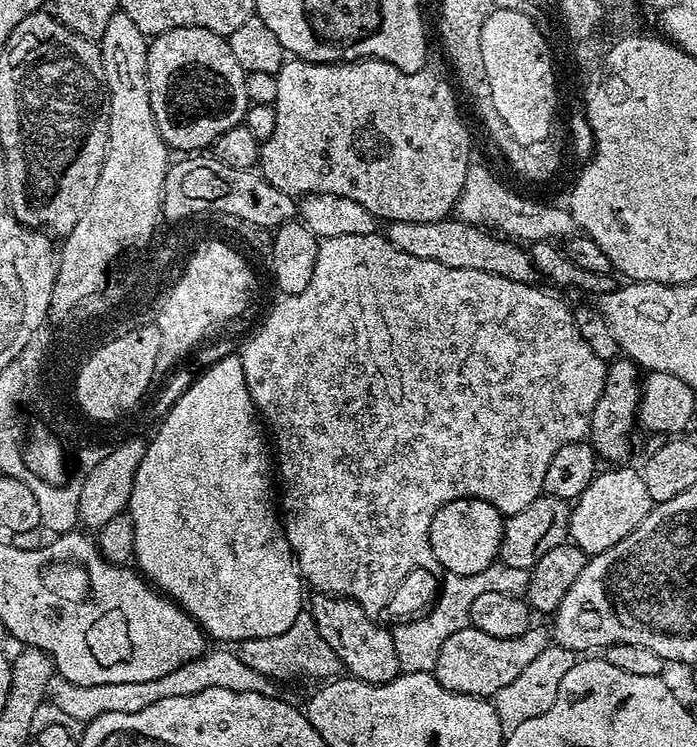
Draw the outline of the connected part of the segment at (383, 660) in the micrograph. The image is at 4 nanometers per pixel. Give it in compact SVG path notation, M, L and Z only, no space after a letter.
M316 592L313 597L310 611L318 634L326 638L326 646L334 650L343 671L349 677L367 684L385 684L401 675L393 633L388 628L384 629L373 613L366 611L358 602L347 600L345 596L328 596L324 592Z

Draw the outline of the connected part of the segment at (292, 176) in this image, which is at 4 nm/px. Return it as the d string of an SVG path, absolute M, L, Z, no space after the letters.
M295 58L285 59L284 65L276 73L278 82L278 98L275 102L276 121L274 134L266 138L260 145L259 171L270 182L270 186L278 186L286 194L303 198L305 196L321 196L322 194L338 194L342 198L352 198L358 206L366 206L370 214L381 221L391 222L434 222L445 219L455 209L456 199L462 194L462 186L466 182L469 164L473 163L473 137L463 126L465 117L460 114L456 105L456 96L452 93L451 83L442 78L431 77L428 72L403 72L385 60L351 60L348 64L315 64Z

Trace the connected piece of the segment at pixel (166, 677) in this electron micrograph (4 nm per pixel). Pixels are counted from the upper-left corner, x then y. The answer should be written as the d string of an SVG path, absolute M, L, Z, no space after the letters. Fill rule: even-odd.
M205 651L203 656L194 658L178 670L170 670L170 674L162 674L162 678L154 678L151 682L118 682L102 686L78 686L60 675L53 675L48 683L47 699L65 714L70 714L77 722L87 722L102 714L134 714L138 710L146 710L146 706L154 706L162 698L182 698L182 694L198 694L198 690L221 688L222 690L238 690L254 694L269 695L269 677L258 674L258 670L250 670L236 656L235 651Z

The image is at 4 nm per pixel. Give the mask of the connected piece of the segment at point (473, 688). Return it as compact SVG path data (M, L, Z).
M534 626L518 638L494 638L494 634L482 634L482 630L467 627L451 634L441 646L434 671L436 681L446 690L467 696L495 697L502 686L510 686L529 662L534 662L542 650L550 647L550 632L547 627Z

